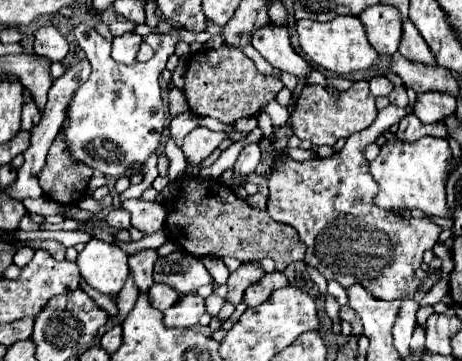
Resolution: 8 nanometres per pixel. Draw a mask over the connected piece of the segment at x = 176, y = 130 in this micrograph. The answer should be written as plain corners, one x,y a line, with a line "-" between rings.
181,112
177,114
171,124
169,124
169,130
171,130
171,138
175,140
175,144
181,148
183,146
183,138
197,126
197,116
193,112

